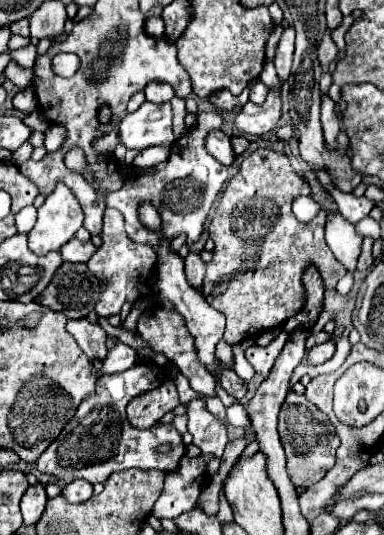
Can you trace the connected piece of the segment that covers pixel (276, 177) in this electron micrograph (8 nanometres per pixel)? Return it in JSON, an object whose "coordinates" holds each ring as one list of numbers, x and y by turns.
{"coordinates":[[258,147,248,155,222,191,208,227,216,247,206,267,202,295,226,315,226,323,236,323,236,343,254,337,256,329,278,327,300,311,304,297,302,271,306,265,314,263,318,267,328,289,334,289,338,279,348,273,324,241,324,211,308,225,292,215,290,203,298,195,310,195,308,183,294,173,284,153,266,147]]}

